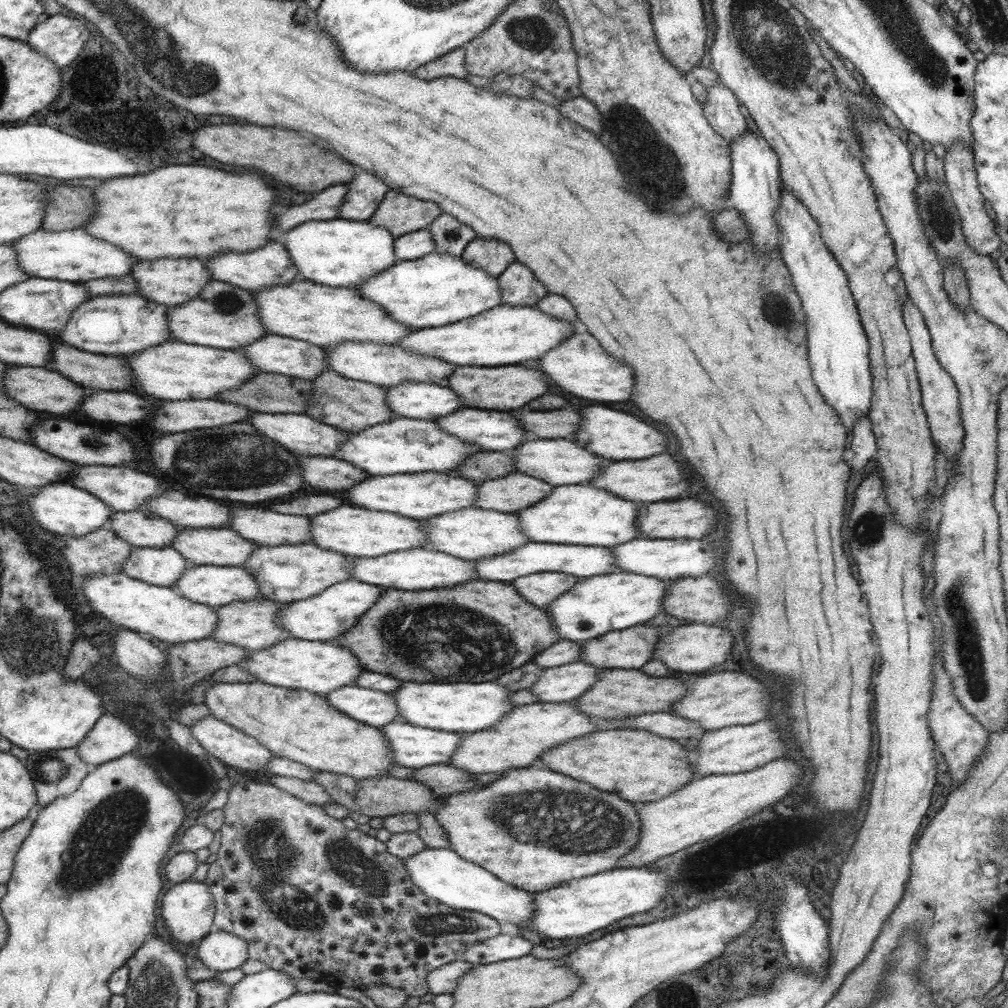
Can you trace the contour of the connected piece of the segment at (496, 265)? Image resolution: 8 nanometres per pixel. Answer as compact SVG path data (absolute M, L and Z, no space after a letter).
M479 237L467 244L461 258L473 265L473 268L483 269L485 273L494 277L498 277L512 263L516 263L515 253L508 244Z

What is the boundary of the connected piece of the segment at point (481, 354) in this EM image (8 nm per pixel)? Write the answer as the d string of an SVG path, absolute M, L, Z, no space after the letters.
M503 304L499 307L490 308L488 311L481 312L479 315L472 316L469 319L446 324L444 327L416 329L406 334L395 345L410 353L445 359L456 367L507 366L507 364L517 364L521 360L539 359L548 350L559 346L562 340L571 336L571 332L573 332L571 324L544 313L535 305L509 306Z

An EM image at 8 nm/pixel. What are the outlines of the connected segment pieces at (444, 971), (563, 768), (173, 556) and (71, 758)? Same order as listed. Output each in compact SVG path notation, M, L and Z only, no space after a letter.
M455 960L429 972L426 978L428 992L434 995L451 994L459 978L469 972L475 965L465 960Z
M600 729L553 746L540 760L553 772L565 772L564 776L585 780L593 788L616 793L634 805L661 800L694 778L683 744L647 730Z
M172 546L167 548L135 547L125 563L124 573L145 584L169 588L184 574L189 562Z
M76 748L45 752L33 751L25 761L33 772L38 792L38 806L43 808L62 796L72 795L97 765L87 763Z

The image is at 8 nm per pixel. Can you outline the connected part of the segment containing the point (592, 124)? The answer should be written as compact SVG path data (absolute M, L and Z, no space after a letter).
M584 96L561 101L555 107L564 117L568 117L570 121L579 124L581 128L585 128L588 132L599 134L599 130L604 130L604 121L600 120L600 112L597 110L596 104L588 101Z

